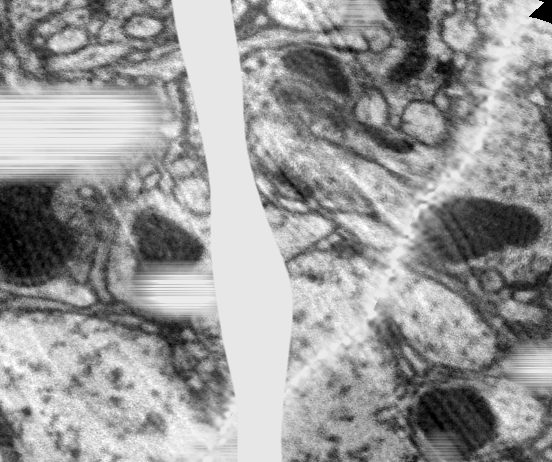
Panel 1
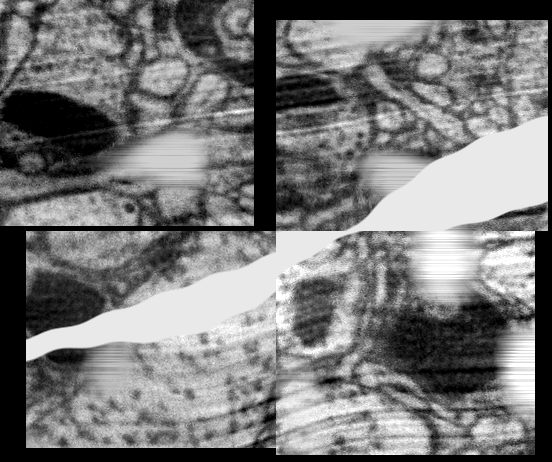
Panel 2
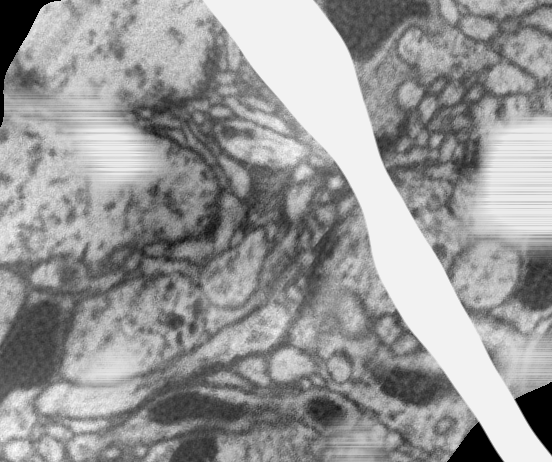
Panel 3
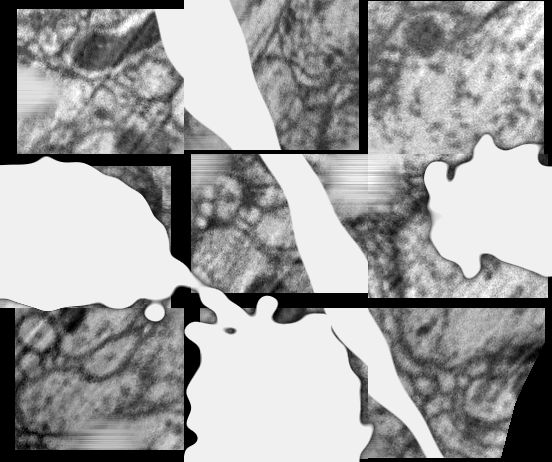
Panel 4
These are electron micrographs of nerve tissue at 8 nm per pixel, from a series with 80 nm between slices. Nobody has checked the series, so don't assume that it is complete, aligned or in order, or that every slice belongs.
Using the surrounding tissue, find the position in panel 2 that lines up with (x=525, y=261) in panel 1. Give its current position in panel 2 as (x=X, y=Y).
(x=8, y=131)

